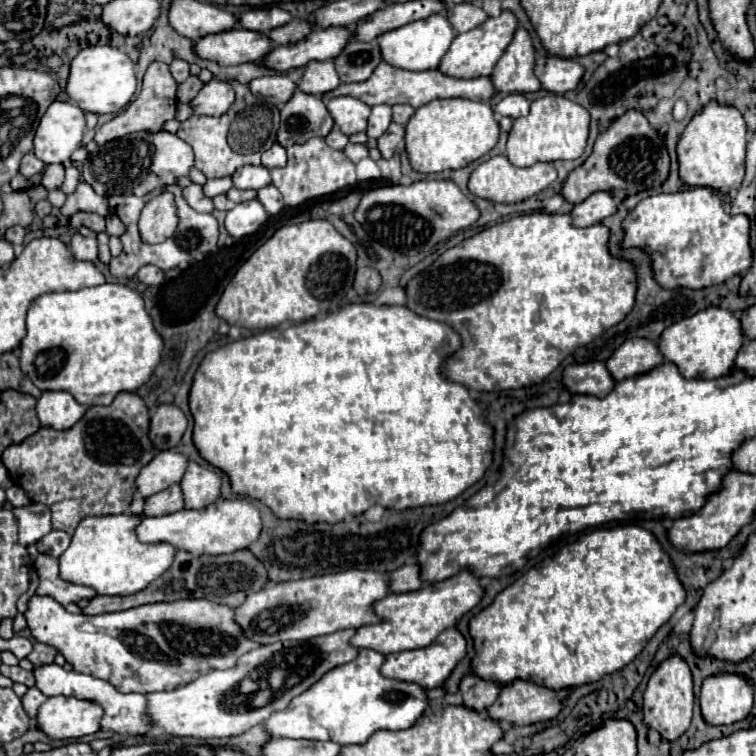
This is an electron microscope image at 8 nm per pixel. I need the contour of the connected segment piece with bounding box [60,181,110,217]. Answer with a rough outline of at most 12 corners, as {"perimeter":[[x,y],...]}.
{"perimeter":[[86,181],[66,197],[62,215],[78,211],[106,217],[108,201]]}

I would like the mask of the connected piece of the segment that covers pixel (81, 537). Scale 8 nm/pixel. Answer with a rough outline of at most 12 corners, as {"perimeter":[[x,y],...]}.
{"perimeter":[[142,515],[84,517],[60,577],[132,595],[174,563]]}

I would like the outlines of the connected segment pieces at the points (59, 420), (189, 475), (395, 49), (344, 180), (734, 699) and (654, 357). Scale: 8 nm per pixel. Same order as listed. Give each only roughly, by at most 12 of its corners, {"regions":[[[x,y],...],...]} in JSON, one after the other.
{"regions":[[[44,391],[36,411],[42,427],[62,431],[88,411],[68,391]],[[190,461],[180,481],[186,507],[220,497],[214,469]],[[444,15],[380,35],[384,61],[438,69],[456,33]],[[324,139],[292,145],[270,171],[290,207],[356,185]],[[740,675],[708,677],[700,707],[708,725],[748,717],[754,685]],[[626,339],[606,361],[616,381],[664,361],[658,345]]]}

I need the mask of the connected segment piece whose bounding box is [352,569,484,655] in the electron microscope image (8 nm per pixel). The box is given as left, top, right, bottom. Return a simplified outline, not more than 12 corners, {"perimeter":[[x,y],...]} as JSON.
{"perimeter":[[466,569],[376,603],[384,623],[352,645],[382,655],[428,647],[482,597]]}

